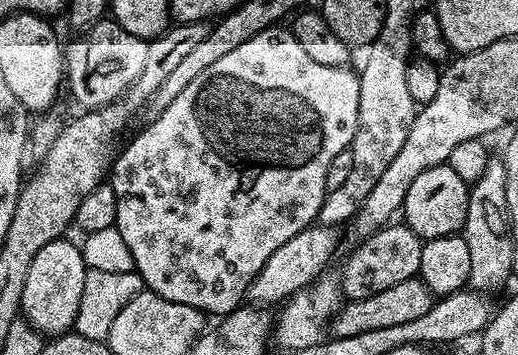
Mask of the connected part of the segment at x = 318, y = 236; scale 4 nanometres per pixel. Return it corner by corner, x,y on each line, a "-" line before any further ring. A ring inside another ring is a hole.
314,224
291,236
287,244
282,244
271,257
268,258
267,264
259,268
255,280
251,280
248,301
252,305
262,308
272,307
271,304
281,304
290,296
299,293
300,290
306,290
316,278
330,269
329,261
333,258
333,253
337,250
337,233
338,231
332,226
322,226

